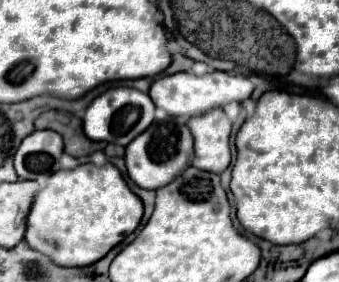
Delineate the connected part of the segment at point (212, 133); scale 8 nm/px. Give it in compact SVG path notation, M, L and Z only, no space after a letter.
M216 108L208 114L194 116L188 120L188 128L194 136L194 160L192 164L200 170L222 174L232 160L230 152L230 128L232 122L224 110Z

